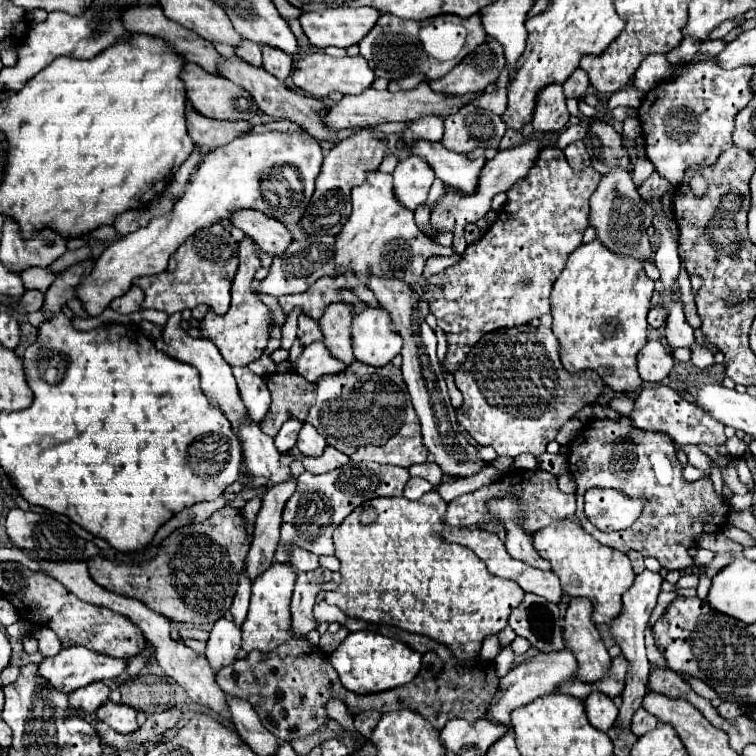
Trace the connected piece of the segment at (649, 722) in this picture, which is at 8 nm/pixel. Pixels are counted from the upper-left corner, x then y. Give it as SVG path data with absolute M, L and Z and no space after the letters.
M640 708L640 710L634 714L634 718L632 718L630 730L632 730L632 734L636 734L636 736L640 738L640 736L644 736L646 732L654 730L656 726L658 726L658 720L656 720L650 712L646 712L646 710Z

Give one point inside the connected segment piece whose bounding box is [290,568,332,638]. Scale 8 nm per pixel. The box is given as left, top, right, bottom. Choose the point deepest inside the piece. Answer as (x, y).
(308, 585)

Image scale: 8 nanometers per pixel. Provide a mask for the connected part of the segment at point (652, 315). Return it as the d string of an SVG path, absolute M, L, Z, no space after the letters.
M658 304L658 306L654 306L654 308L648 312L648 324L650 324L652 328L660 328L660 326L666 322L666 316L668 316L666 306Z

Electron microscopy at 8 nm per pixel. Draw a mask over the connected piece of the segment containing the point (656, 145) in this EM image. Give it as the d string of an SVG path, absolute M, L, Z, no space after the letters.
M712 58L690 64L676 80L660 82L644 96L638 118L646 140L646 156L672 186L680 186L688 168L712 166L732 146L734 118L754 96L750 90L752 74L752 66L722 70Z

